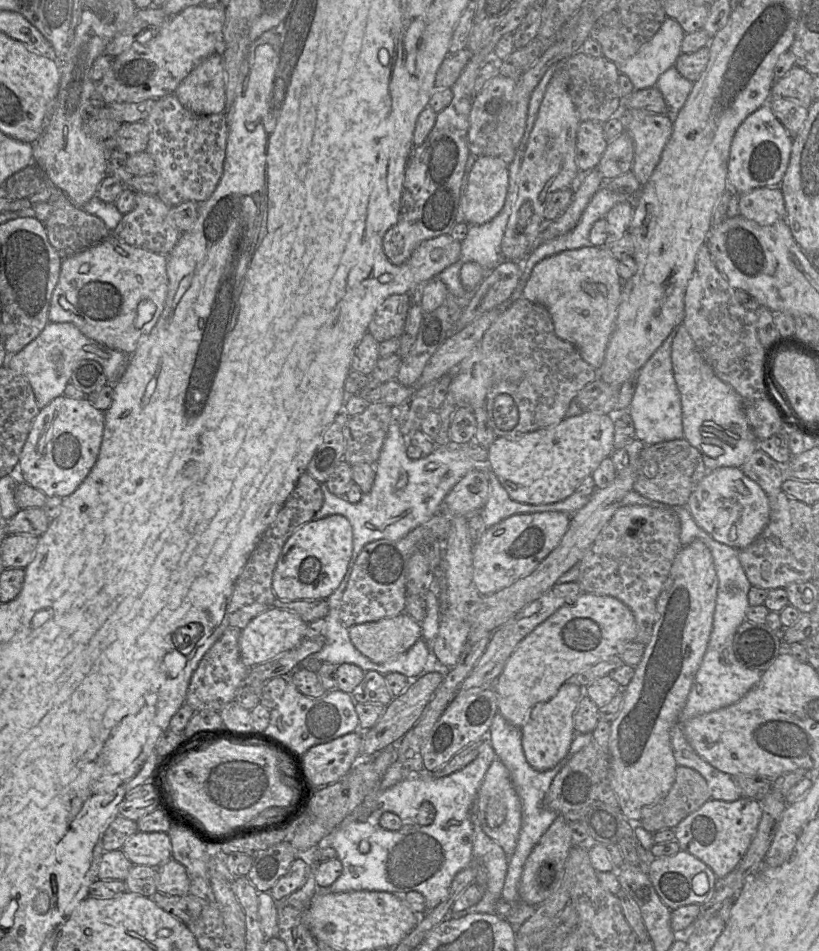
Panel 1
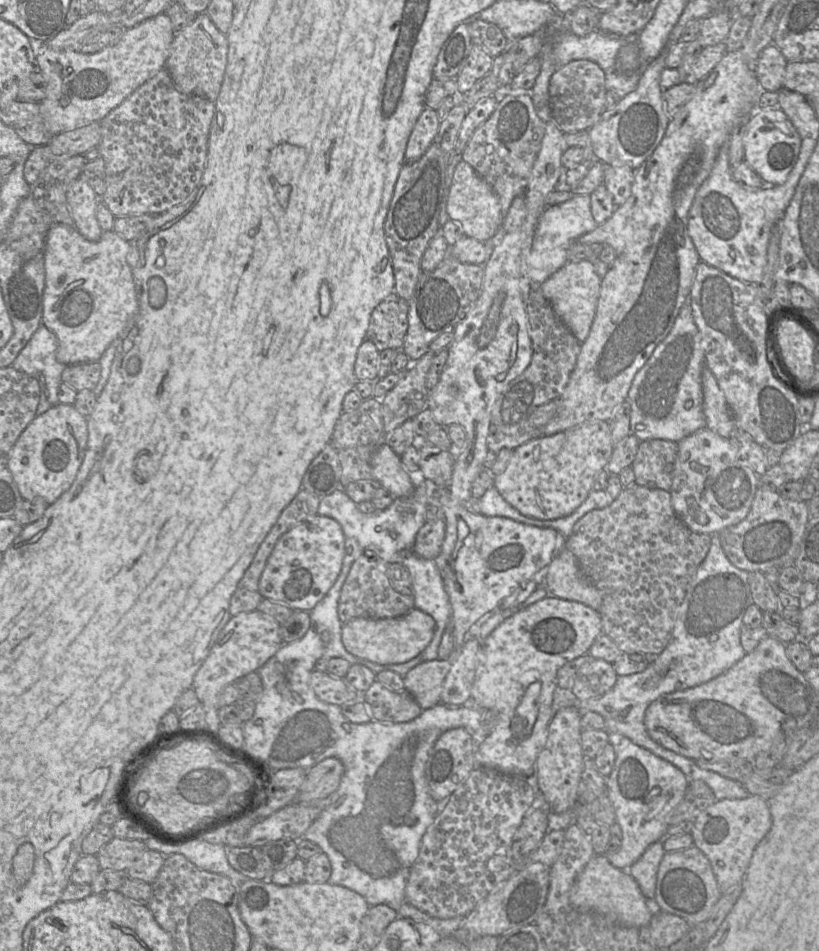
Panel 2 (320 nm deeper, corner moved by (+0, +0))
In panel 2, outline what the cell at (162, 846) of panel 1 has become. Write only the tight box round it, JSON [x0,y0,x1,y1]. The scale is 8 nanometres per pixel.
[96,837,146,872]

